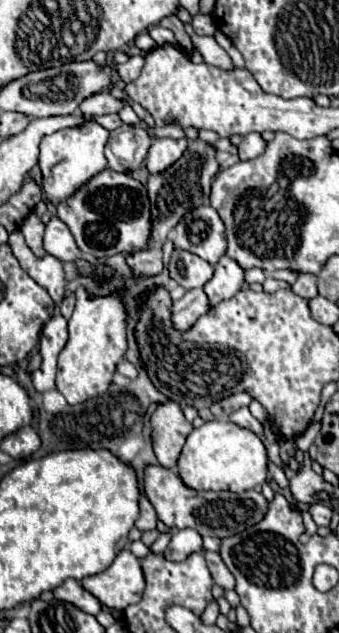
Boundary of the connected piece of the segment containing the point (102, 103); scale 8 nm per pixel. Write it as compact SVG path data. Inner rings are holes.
M97 93L81 103L81 113L83 115L107 115L107 113L119 113L123 107L121 99L115 99L109 93Z

